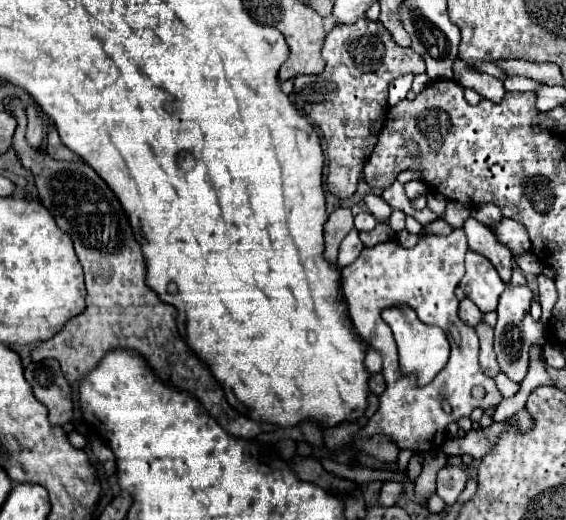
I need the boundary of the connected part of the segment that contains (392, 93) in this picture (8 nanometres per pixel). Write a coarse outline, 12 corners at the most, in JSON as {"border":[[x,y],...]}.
{"border":[[403,75],[389,87],[389,105],[397,105],[411,89],[414,75]]}

